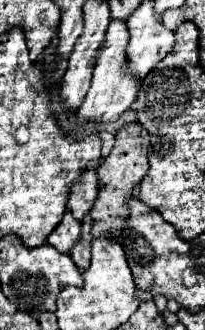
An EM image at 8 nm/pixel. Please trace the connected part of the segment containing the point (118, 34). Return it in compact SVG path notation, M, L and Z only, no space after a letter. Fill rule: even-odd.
M113 19L109 23L105 41L101 45L99 57L97 57L95 67L93 67L91 89L89 89L83 105L77 111L77 123L85 123L85 121L111 123L111 121L117 121L135 101L139 87L137 87L137 81L133 79L133 75L129 73L129 63L127 63L127 57L125 57L127 43L129 43L129 31L127 31L125 21Z

